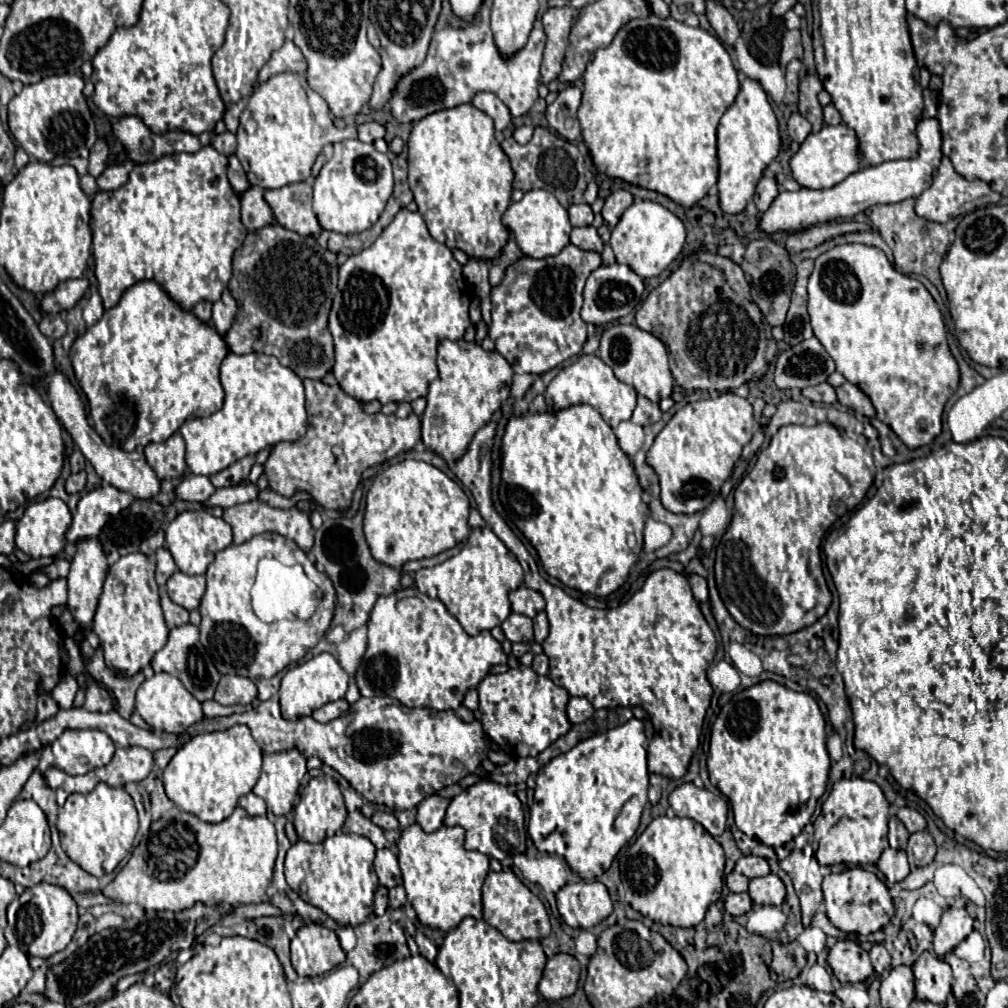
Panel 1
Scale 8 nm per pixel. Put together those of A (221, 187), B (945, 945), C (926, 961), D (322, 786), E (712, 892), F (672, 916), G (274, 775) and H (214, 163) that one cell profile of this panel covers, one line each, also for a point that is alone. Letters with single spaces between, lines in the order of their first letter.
A H
B
C
D
E F
G

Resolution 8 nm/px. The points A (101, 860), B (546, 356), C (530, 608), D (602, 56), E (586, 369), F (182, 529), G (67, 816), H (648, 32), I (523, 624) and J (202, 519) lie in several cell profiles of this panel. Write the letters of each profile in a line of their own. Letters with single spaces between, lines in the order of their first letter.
A G
B
C
D H
E
F J
I

